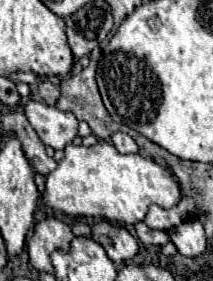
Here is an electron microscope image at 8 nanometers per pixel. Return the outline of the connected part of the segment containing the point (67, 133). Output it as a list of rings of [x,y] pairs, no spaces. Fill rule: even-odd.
[[[30,101],[24,113],[42,143],[54,151],[64,149],[78,135],[78,119],[68,111],[60,111],[42,101]]]

